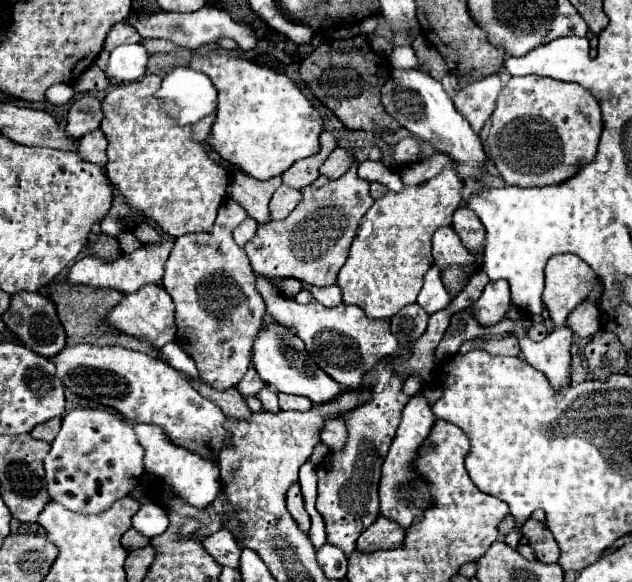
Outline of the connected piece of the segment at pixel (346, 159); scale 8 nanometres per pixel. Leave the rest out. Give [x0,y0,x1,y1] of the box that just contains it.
[320,148,354,180]

